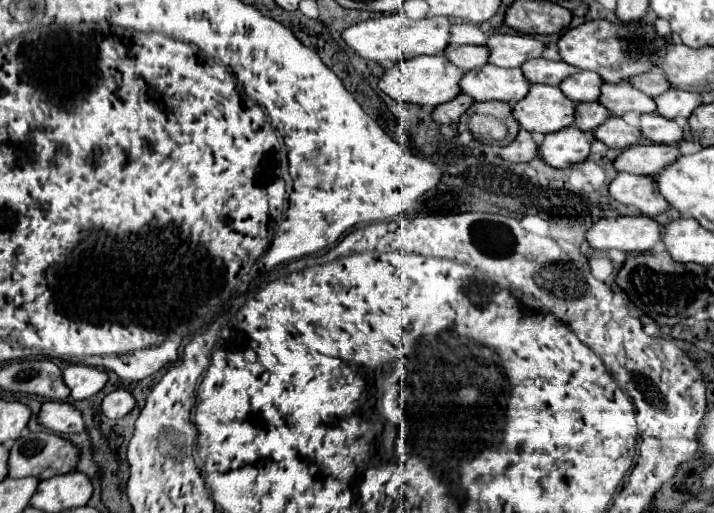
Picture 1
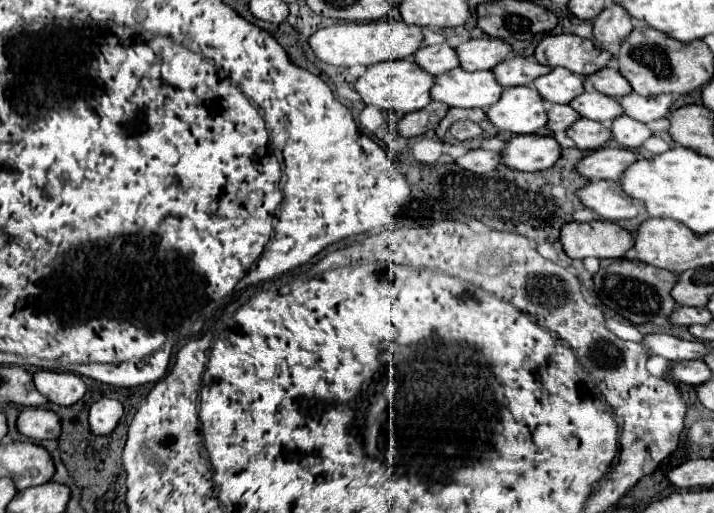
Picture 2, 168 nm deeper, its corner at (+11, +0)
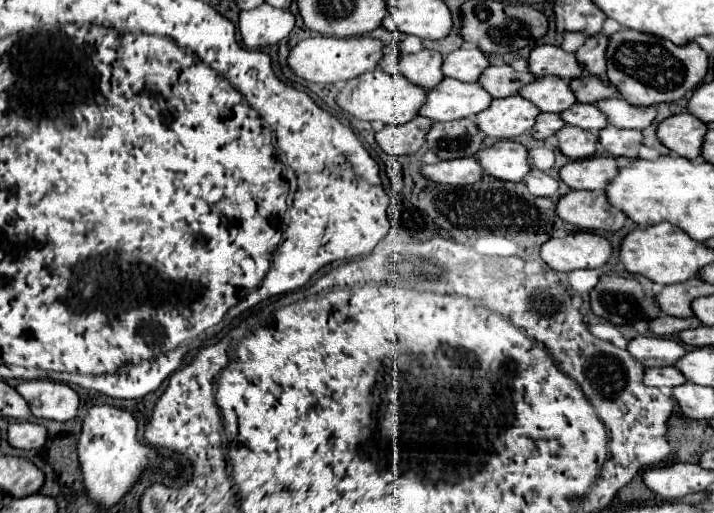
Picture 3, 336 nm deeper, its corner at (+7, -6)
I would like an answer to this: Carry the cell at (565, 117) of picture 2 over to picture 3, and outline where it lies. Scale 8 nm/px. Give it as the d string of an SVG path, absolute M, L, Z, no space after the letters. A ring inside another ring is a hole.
M539 114L537 122L533 126L533 136L539 140L545 140L549 136L555 134L555 130L561 130L565 126L565 122L561 122L559 114Z

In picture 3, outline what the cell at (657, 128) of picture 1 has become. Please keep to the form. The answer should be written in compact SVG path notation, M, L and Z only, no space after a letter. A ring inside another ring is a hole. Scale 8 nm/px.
M607 126L607 128L599 130L599 142L615 158L617 156L637 158L639 148L643 144L643 134L639 130L625 130L625 128L617 128L617 126Z

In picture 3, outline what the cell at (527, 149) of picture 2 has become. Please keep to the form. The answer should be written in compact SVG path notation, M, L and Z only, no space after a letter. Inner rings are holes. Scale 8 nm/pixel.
M513 140L495 142L491 148L481 150L477 160L489 176L509 182L521 182L531 170L529 148Z

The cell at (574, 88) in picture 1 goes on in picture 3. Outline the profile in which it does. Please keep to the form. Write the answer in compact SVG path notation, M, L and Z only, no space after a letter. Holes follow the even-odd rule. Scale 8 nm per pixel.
M543 76L543 78L531 82L529 86L523 86L521 96L531 100L541 112L563 112L577 102L577 98L573 96L573 90L569 90L569 80L557 78L557 76Z

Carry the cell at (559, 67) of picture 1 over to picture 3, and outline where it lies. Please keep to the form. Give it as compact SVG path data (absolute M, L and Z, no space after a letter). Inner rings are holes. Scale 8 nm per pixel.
M501 64L501 66L489 66L479 82L481 86L485 86L485 90L493 96L493 98L505 98L505 96L513 96L521 90L521 86L533 82L535 76L529 72L517 72L513 66L509 64Z

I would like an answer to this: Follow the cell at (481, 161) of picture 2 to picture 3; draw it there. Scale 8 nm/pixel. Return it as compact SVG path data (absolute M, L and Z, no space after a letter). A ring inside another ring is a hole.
M459 158L459 160L441 160L437 164L429 164L421 168L421 174L427 180L433 182L445 182L445 184L475 184L481 182L483 170L477 158Z

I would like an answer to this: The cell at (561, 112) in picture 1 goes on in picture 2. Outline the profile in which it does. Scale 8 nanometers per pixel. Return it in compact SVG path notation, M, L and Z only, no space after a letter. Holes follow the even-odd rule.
M515 86L505 88L501 100L485 114L497 130L513 134L531 134L545 128L547 104L537 96L535 88Z

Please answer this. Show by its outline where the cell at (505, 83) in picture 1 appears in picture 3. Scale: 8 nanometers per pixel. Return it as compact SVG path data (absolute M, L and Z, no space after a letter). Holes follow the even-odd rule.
M443 78L439 86L427 92L427 102L419 110L435 122L449 122L467 116L475 116L485 110L493 100L489 92L479 82L461 82L453 78Z

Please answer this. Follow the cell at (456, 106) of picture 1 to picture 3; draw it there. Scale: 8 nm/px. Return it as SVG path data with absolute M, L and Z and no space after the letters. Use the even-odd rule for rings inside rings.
M417 116L403 126L385 126L375 134L377 144L391 156L413 154L425 144L425 134L435 122L425 116Z

